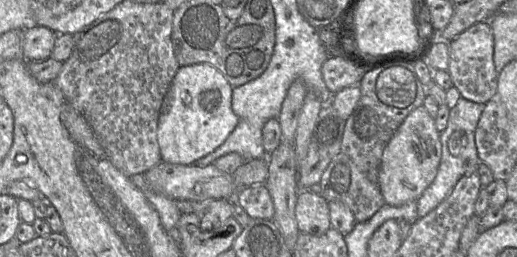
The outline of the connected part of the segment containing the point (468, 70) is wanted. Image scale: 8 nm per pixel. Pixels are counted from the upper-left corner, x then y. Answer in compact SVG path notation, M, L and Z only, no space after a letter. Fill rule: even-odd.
M488 21L472 25L449 42L448 72L454 87L465 99L486 104L497 98L498 72L494 64L494 36Z

